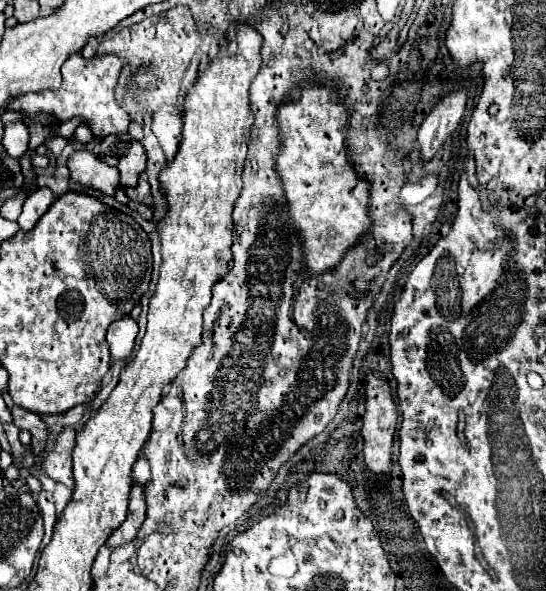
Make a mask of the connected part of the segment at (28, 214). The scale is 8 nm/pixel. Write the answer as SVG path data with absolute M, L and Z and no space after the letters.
M36 188L24 202L22 206L22 214L16 220L20 230L32 230L36 226L36 222L42 218L42 214L50 208L50 204L54 202L54 194L50 188Z

